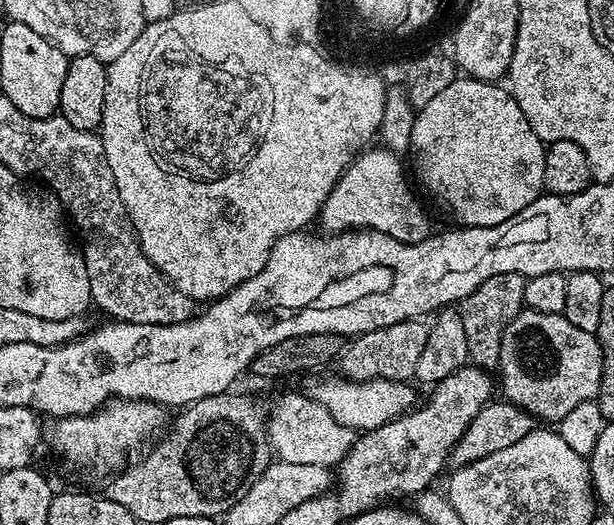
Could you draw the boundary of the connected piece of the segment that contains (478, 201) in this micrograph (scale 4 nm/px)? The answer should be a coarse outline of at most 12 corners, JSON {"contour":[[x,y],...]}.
{"contour":[[464,76],[414,114],[419,177],[463,227],[541,196],[539,136]]}

